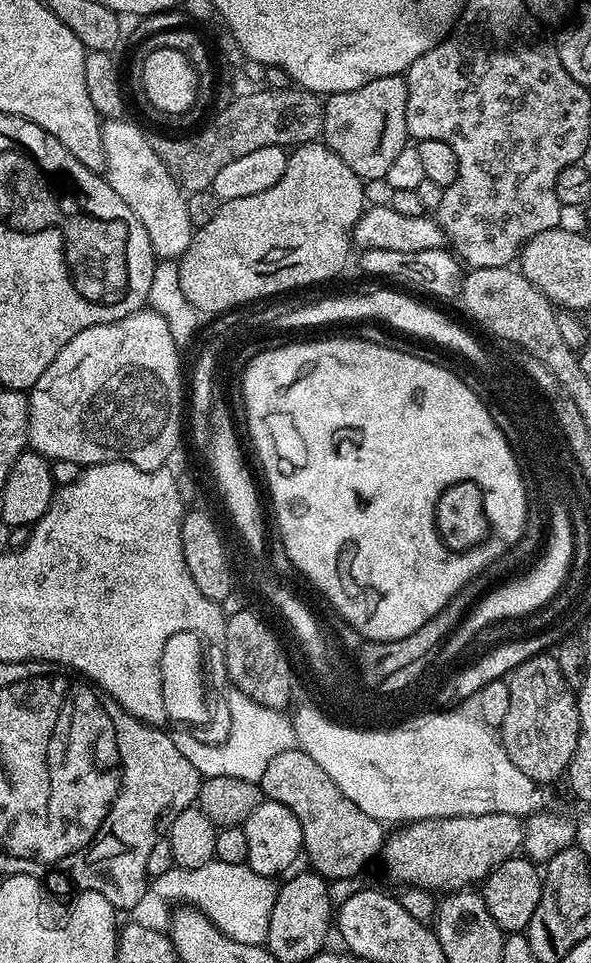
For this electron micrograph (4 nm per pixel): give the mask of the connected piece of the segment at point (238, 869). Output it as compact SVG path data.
M212 859L206 866L177 868L158 874L151 881L151 891L164 900L180 900L181 905L197 908L222 934L234 942L263 945L270 930L270 910L274 910L278 884L275 879L258 874L247 864L231 864Z

